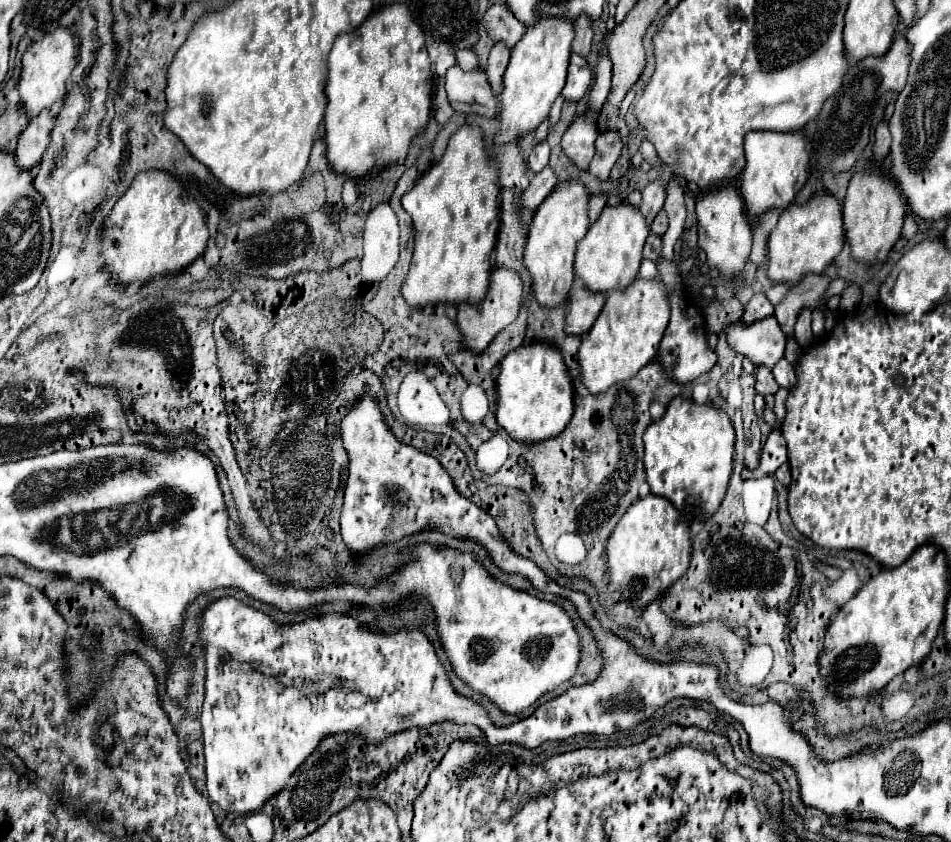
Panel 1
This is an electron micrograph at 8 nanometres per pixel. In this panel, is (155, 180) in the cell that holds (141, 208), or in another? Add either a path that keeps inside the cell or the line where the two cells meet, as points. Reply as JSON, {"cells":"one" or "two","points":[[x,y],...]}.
{"cells":"one","points":[[144,194]]}

